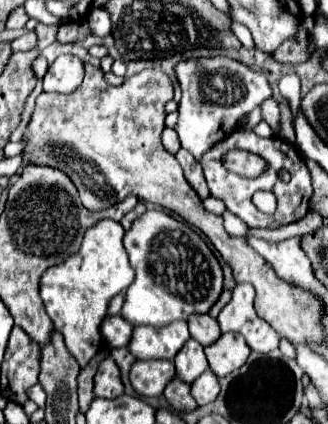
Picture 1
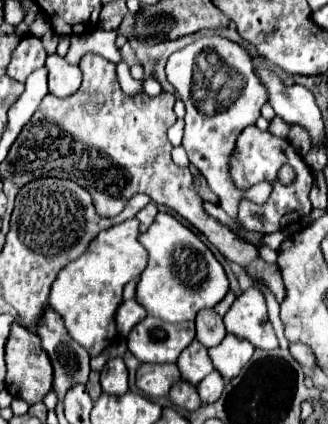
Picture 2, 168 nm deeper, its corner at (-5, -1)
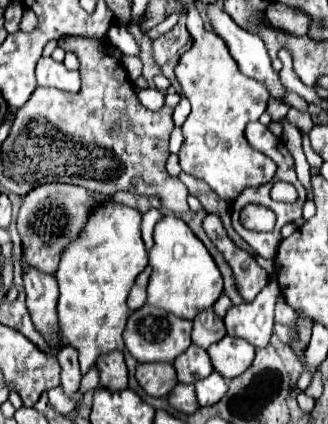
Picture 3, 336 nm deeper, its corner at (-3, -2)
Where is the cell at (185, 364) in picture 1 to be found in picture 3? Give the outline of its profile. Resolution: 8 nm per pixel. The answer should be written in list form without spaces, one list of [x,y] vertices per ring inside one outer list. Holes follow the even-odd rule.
[[[190,345],[176,361],[174,361],[174,369],[178,373],[178,381],[180,383],[196,383],[196,379],[206,379],[214,369],[210,363],[208,353],[198,347],[198,345]]]

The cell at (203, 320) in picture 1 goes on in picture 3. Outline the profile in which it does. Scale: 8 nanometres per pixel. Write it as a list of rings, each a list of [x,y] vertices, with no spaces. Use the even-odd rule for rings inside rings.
[[[212,309],[198,313],[196,319],[194,319],[192,343],[202,347],[202,349],[208,349],[212,343],[216,343],[224,337],[222,327],[224,327],[224,321]]]

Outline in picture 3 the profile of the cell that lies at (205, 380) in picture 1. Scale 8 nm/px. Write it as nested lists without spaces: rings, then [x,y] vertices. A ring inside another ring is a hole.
[[[216,371],[208,379],[202,379],[196,383],[196,397],[198,397],[198,403],[202,407],[216,405],[222,399],[222,395],[226,395],[226,393],[228,393],[228,383]]]

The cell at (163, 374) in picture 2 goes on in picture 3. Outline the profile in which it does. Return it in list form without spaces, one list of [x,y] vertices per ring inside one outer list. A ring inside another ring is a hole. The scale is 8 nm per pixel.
[[[140,363],[136,379],[152,397],[166,397],[178,383],[172,363]]]

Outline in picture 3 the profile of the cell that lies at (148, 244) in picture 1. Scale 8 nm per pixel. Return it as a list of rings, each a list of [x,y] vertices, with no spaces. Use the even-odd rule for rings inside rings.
[[[174,213],[166,215],[156,225],[154,241],[156,245],[148,251],[152,265],[148,303],[154,303],[154,307],[162,307],[182,319],[194,319],[200,311],[210,309],[222,293],[222,275],[204,243]]]

